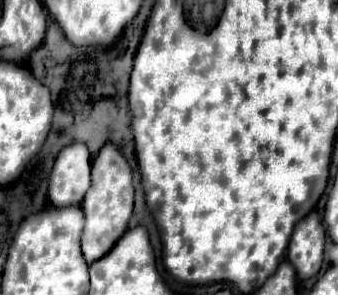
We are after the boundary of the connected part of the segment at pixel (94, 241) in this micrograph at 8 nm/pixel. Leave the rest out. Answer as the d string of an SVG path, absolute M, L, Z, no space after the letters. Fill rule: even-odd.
M106 143L100 149L98 157L92 161L92 185L82 201L82 211L86 215L86 225L82 231L82 253L86 263L92 265L94 261L102 259L126 233L128 221L134 211L132 171L126 157L112 143Z

